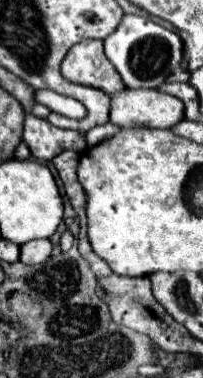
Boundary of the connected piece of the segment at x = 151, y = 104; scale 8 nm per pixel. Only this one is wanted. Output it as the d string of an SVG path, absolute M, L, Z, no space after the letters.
M125 88L111 96L109 120L121 128L171 128L183 120L183 102L161 90Z

